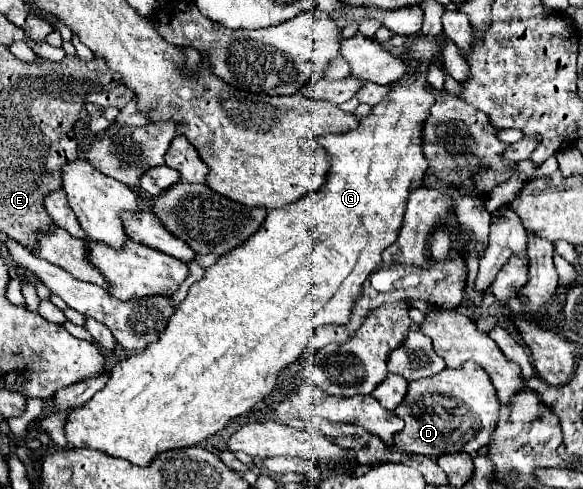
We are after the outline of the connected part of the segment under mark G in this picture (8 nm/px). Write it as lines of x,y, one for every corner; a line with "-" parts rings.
417,36
413,42
407,44
407,56
405,56
405,64
407,64
407,74
413,72
413,64
411,62
421,62
421,74
415,78
415,80
409,80
409,78
403,78
399,82
393,84
393,90
387,98
383,98
377,106
371,108
371,114
361,118
359,122
359,128
355,130
349,130
349,132
341,132
341,134
327,134
323,138
319,138
319,144
327,150
329,158
331,158
331,170
337,170
337,174
329,174
325,186
321,186
319,190
299,198
297,202
291,202
287,206
281,206
281,208
275,208
275,210
269,210
267,212
267,218
261,226
261,230
249,238
245,244
241,244
239,248
231,250
229,254
221,256
217,260
217,264
213,264
211,268
205,270
205,276
195,282
191,288
189,288
189,294
187,298
175,308
173,316
169,318
169,324
165,328
165,332
159,336
157,342
153,342
151,346
147,346
145,350
117,362
113,368
111,368
111,378
107,382
107,386
103,390
99,390
85,406
77,408
71,412
67,424
65,424
65,432
67,432
67,440
69,444
73,444
75,448
95,448
95,450
101,450
109,456
119,456
119,458
125,458
137,466
147,466
159,452
163,450
173,450
173,448
185,448
185,446
195,446
197,442
205,440
207,436
219,432
231,418
235,416
241,416
245,414
247,410
251,410
259,400
263,400
271,390
273,386
277,384
277,376
279,372
289,366
291,362
295,362
303,350
307,348
309,344
309,338
313,336
313,332
325,324
331,324
331,326
343,326
345,322
349,322
351,318
351,312
353,312
353,306
355,302
359,302
361,298
361,292
363,292
363,282
367,280
367,276
371,272
377,270
377,266
381,264
381,252
391,246
395,240
397,240
397,234
399,234
399,226
403,222
403,214
405,214
405,202
407,202
407,194
409,194
409,188
415,188
419,186
425,170
427,170
427,160
421,152
421,124
427,120
429,116
429,106
433,104
433,94
427,92
427,78
425,78
425,70
431,62
439,60
437,54
439,54
439,48
441,48
441,42
439,40
425,40
423,36

